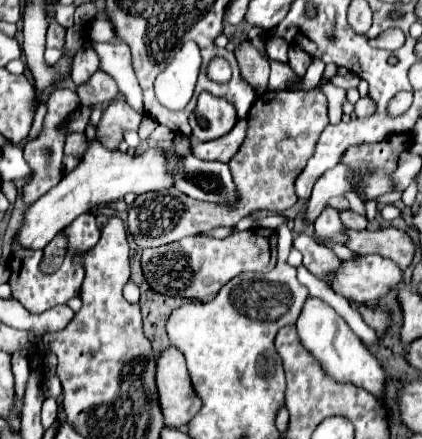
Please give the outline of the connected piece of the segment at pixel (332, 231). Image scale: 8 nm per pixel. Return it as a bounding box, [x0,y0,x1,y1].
[315,206,347,246]

